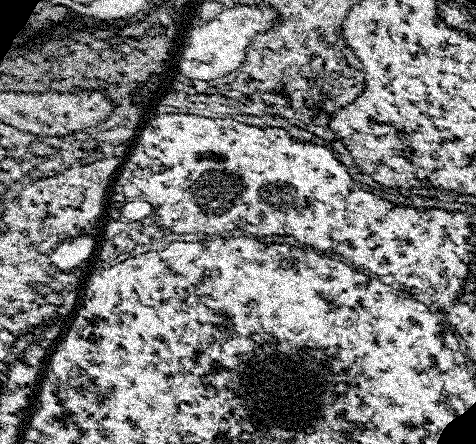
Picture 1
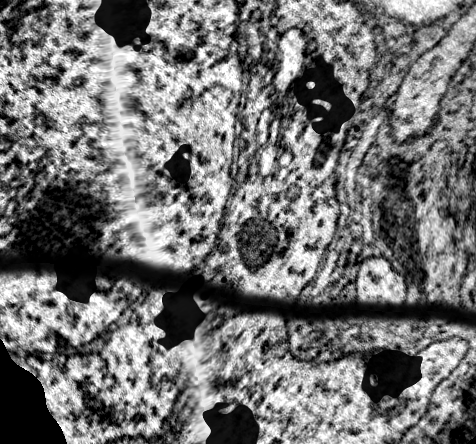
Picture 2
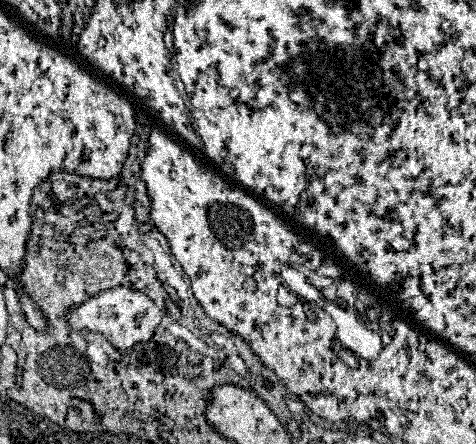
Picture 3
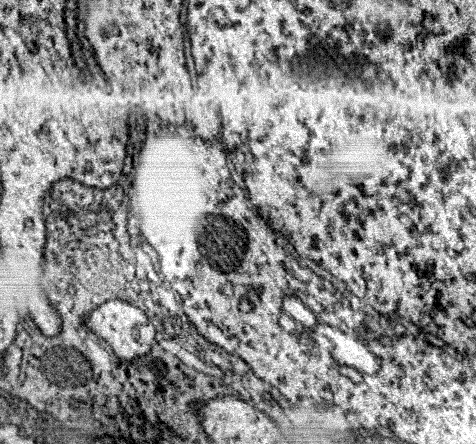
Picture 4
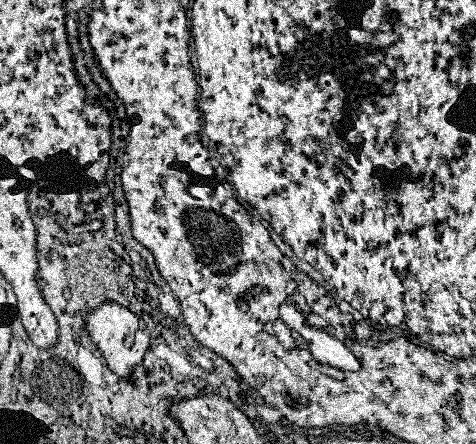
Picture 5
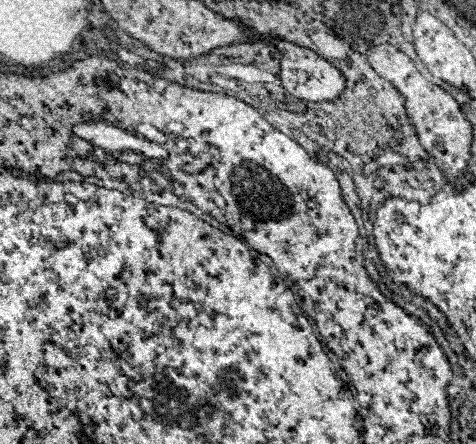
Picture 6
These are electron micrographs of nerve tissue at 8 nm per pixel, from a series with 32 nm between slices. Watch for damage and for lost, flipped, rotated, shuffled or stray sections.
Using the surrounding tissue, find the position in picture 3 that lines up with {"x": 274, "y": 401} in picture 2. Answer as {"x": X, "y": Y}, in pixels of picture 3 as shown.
{"x": 35, "y": 130}

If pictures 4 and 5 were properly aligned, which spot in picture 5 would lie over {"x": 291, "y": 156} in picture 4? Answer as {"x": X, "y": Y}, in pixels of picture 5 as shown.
{"x": 272, "y": 146}

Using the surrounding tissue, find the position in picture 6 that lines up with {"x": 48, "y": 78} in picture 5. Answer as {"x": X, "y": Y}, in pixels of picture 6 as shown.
{"x": 463, "y": 301}

